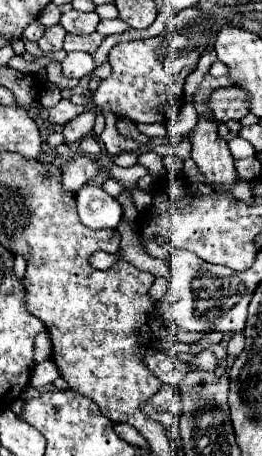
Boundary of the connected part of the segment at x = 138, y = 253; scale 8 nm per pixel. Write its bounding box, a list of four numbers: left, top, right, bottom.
[117,221,171,279]

